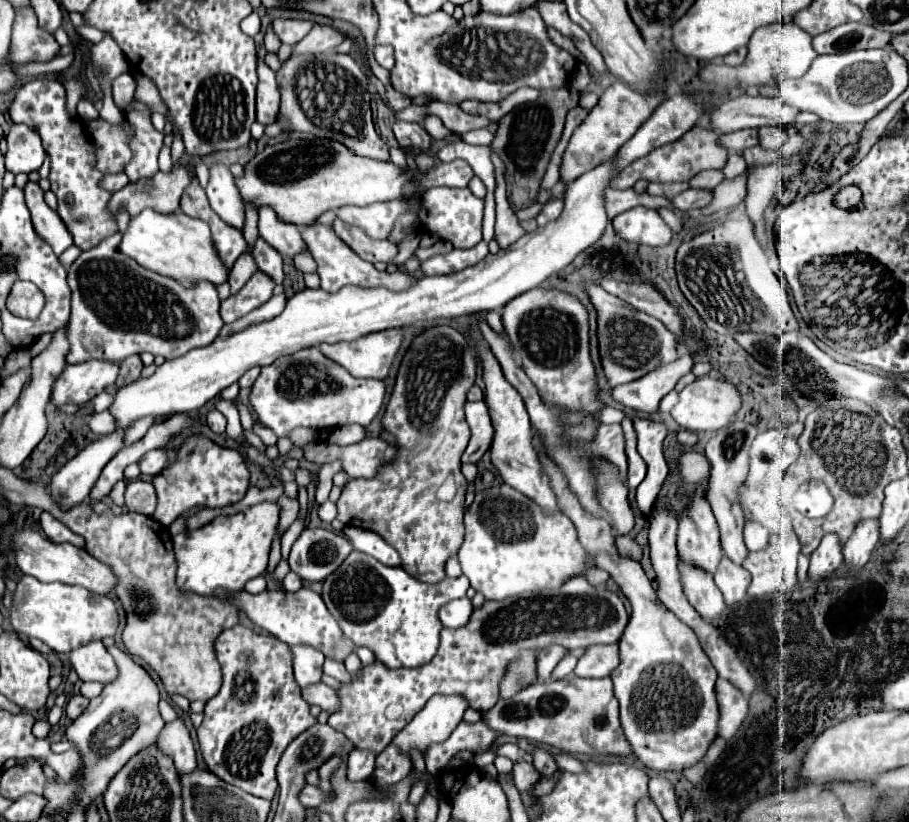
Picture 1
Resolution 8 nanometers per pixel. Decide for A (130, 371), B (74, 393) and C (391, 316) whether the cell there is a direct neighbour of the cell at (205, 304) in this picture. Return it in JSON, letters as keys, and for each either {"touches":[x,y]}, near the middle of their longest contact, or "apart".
{"A":{"touches":[130,355]},"B":{"touches":[93,358]},"C":{"touches":[191,349]}}

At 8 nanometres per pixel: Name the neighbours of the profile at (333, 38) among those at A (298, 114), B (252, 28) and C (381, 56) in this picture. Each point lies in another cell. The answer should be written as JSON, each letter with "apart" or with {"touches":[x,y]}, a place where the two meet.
{"A":{"touches":[313,54]},"B":"apart","C":"apart"}

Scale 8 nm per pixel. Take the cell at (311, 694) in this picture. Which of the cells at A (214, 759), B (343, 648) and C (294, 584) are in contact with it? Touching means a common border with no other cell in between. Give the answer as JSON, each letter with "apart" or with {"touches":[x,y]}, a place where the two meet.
{"A":{"touches":[303,697]},"B":"apart","C":"apart"}

